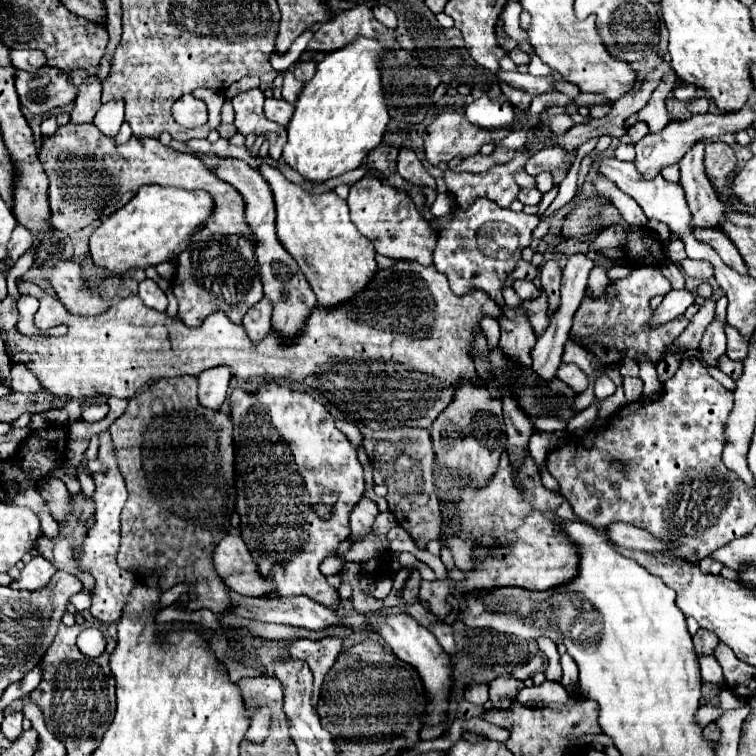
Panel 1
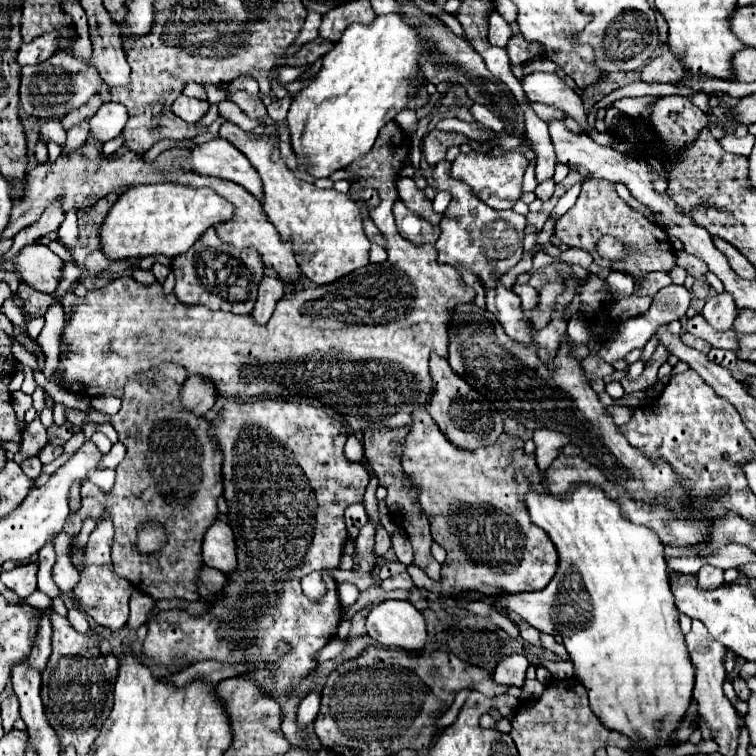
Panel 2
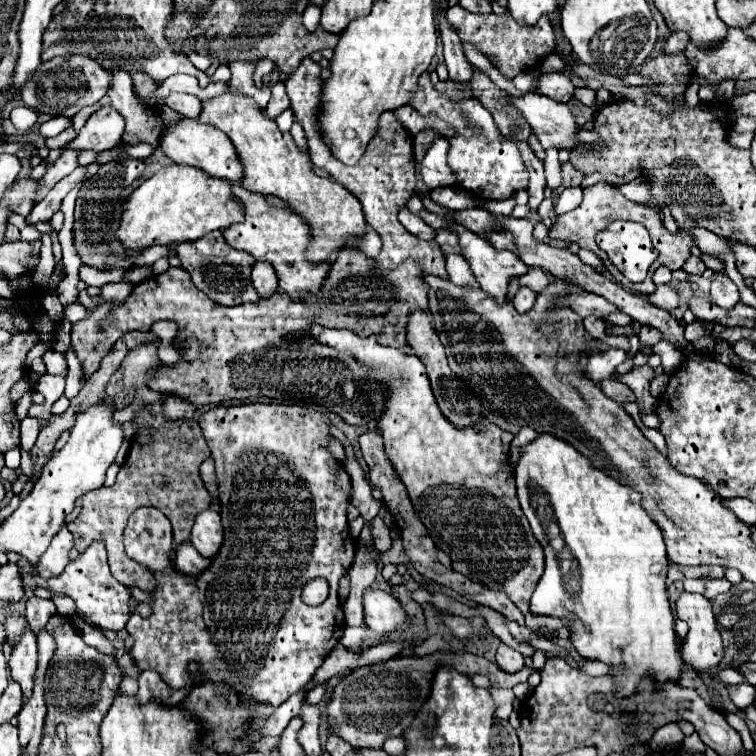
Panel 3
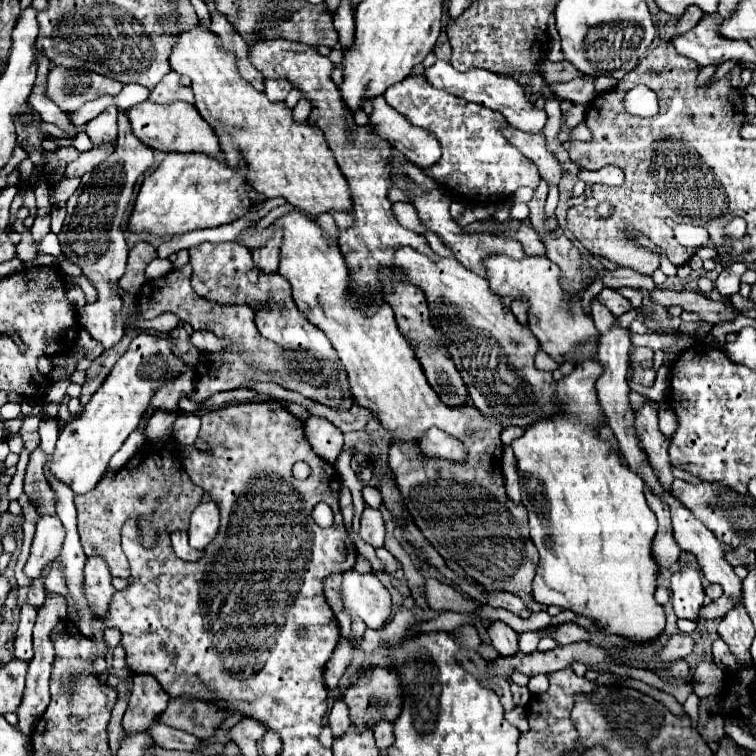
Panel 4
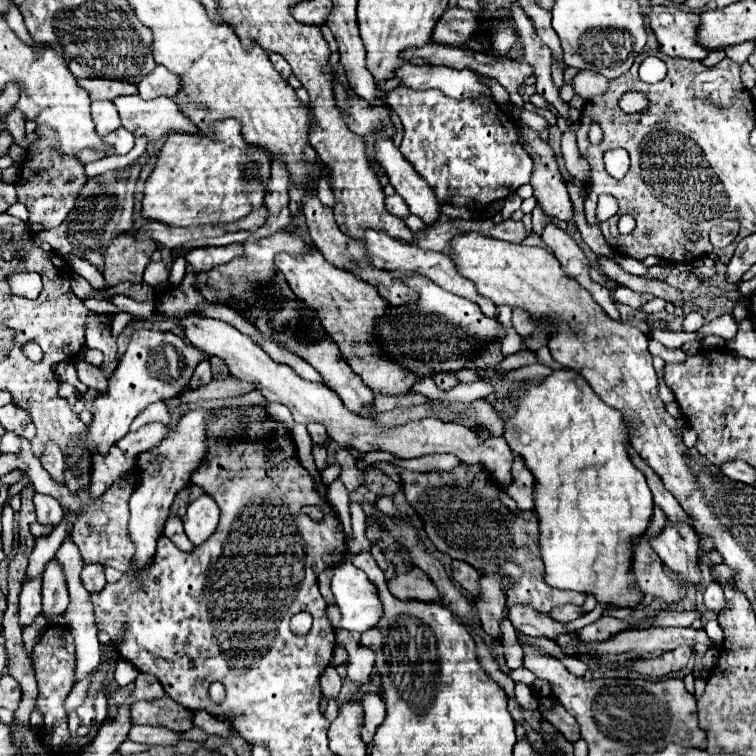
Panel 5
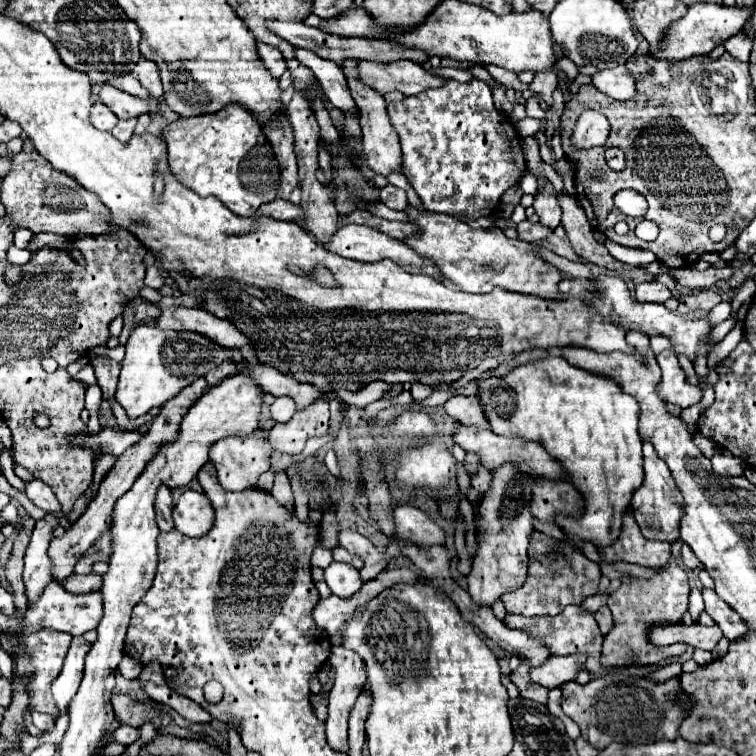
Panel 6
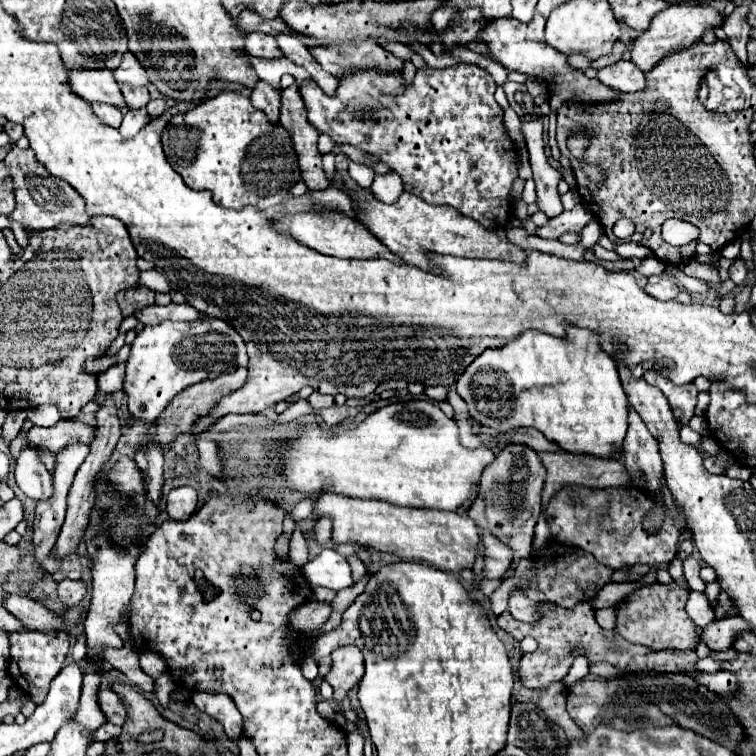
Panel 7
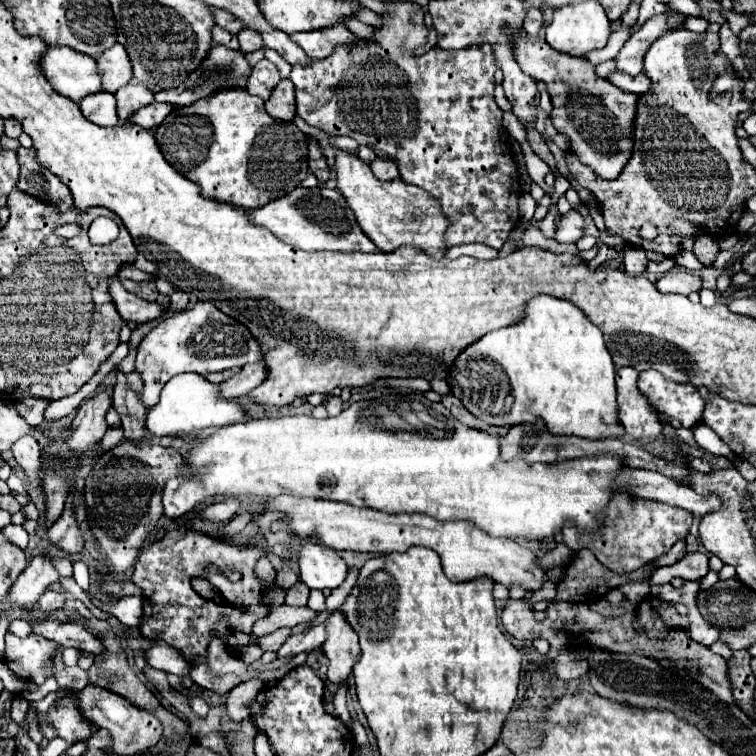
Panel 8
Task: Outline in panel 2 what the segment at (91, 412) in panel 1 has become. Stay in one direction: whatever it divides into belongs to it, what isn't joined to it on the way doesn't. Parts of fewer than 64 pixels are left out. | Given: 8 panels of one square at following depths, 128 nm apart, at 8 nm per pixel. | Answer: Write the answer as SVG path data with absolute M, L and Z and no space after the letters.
M40 370L34 372L34 382L36 382L38 386L42 386L42 388L50 394L50 398L52 398L54 402L60 402L60 404L64 404L64 406L68 406L68 408L80 408L80 410L84 410L84 412L90 412L90 410L92 410L90 406L86 408L86 404L82 402L80 396L76 396L76 394L64 390L64 388L56 388L50 380L44 378L44 374L42 374Z

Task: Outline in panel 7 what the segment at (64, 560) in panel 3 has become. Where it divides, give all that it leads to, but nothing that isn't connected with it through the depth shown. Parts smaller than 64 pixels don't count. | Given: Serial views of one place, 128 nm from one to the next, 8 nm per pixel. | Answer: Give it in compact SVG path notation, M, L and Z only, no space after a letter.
M22 448L14 466L14 476L26 496L34 500L46 500L52 496L52 476L42 464L36 448Z

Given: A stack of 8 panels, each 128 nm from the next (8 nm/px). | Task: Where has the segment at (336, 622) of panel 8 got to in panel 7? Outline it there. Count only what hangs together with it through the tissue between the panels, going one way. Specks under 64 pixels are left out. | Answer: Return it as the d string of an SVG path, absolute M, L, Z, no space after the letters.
M340 646L332 652L332 668L324 676L324 680L332 684L334 700L340 704L346 698L348 690L360 682L362 674L364 674L364 660L360 648Z

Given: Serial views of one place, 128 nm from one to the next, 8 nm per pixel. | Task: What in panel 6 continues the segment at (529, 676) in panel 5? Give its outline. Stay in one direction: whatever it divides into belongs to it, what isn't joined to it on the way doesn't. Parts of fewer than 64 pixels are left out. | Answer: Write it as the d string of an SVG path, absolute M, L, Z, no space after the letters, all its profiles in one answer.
M550 656L542 666L530 668L530 678L534 682L544 684L546 688L560 686L564 682L570 682L576 678L576 672L582 670L582 656Z

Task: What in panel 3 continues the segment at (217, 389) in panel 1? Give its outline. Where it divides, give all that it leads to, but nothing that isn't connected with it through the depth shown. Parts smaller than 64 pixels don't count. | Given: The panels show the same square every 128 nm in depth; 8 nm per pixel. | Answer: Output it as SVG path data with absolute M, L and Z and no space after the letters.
M170 396L164 400L164 418L166 420L178 420L178 418L192 418L196 406L188 404L184 398L180 396Z

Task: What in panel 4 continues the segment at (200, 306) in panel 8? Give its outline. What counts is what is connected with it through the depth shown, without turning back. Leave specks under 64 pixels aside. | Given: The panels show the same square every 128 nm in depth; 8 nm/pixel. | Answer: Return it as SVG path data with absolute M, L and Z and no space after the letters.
M140 332L116 362L104 384L90 398L82 416L72 424L66 424L58 436L56 456L52 458L52 474L60 476L74 494L84 494L96 486L104 476L110 458L120 450L128 434L140 424L144 410L158 388L172 382L184 372L186 362L174 354L174 338L170 334L148 334Z

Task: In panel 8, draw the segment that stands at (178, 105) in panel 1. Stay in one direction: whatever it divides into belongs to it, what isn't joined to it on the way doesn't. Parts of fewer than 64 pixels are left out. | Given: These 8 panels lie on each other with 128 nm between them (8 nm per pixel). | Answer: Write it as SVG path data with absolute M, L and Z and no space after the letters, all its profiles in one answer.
M118 42L100 54L96 58L96 64L102 78L102 86L108 92L116 92L120 86L128 84L128 80L132 78L132 66L130 66L128 54L124 46Z

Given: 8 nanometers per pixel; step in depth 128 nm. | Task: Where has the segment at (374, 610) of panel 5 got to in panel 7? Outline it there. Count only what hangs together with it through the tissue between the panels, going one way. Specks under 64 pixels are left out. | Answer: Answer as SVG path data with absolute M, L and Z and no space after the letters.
M324 548L318 556L314 556L310 562L302 566L304 580L308 582L310 588L330 588L330 590L342 590L352 586L352 576L350 576L350 566L342 554L336 550Z

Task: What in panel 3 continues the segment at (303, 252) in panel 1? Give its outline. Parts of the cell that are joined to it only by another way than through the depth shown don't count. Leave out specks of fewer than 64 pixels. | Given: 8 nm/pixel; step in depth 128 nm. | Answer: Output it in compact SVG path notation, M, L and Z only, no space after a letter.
M226 88L224 94L202 102L198 120L216 126L232 140L244 168L244 176L240 180L242 188L260 192L264 196L282 198L290 208L296 208L296 212L300 212L312 224L314 240L312 248L308 248L310 260L334 260L332 254L338 248L352 246L348 236L360 236L366 232L362 206L356 196L350 194L342 184L336 184L336 180L318 176L312 170L310 152L300 150L290 132L282 132L276 120L268 118L250 96Z

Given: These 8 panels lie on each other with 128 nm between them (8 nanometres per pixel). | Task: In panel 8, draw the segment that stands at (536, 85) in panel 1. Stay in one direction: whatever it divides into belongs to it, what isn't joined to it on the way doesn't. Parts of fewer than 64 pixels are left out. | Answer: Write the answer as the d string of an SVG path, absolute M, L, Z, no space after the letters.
M612 72L608 76L608 80L618 86L620 90L626 90L626 92L634 92L634 94L644 94L648 92L648 88L652 86L652 82L648 80L646 74L638 74L638 76L628 76L628 74L622 74L622 72Z

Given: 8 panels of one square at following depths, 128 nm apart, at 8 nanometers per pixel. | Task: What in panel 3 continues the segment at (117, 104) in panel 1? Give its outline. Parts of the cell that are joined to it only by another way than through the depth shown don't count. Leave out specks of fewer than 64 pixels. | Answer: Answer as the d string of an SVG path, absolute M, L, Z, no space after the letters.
M102 106L86 120L80 134L66 146L72 150L104 152L114 148L122 140L122 132L124 118L112 106Z

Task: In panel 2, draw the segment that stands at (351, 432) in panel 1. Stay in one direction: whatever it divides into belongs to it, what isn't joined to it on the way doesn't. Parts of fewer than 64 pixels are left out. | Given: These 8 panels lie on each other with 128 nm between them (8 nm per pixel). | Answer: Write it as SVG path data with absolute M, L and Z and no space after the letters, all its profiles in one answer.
M354 434L348 436L346 440L346 446L344 446L344 454L350 462L360 462L364 458L364 450L362 450L362 444L358 442L358 438Z

